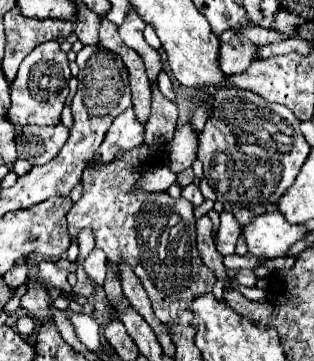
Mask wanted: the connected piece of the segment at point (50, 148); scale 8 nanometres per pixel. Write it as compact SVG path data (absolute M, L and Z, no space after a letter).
M64 124L56 126L24 126L22 134L16 138L18 158L28 160L32 166L48 164L68 140L68 128Z

